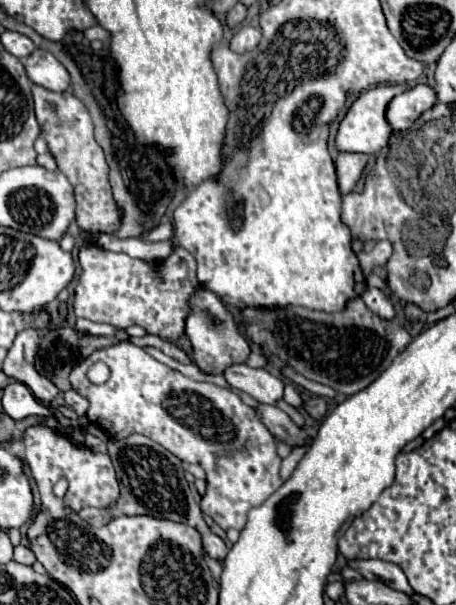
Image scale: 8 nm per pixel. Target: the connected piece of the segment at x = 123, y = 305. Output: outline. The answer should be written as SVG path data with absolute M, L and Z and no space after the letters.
M86 245L78 253L82 275L76 285L74 313L76 317L90 319L94 323L110 323L114 327L142 325L148 333L180 343L186 353L192 353L188 341L184 341L184 317L188 315L188 297L198 287L196 259L182 247L178 247L156 273L146 261L128 257L126 253L106 251L96 245Z

